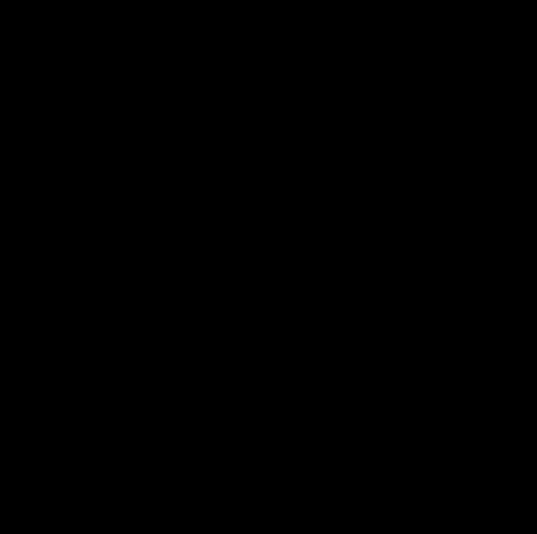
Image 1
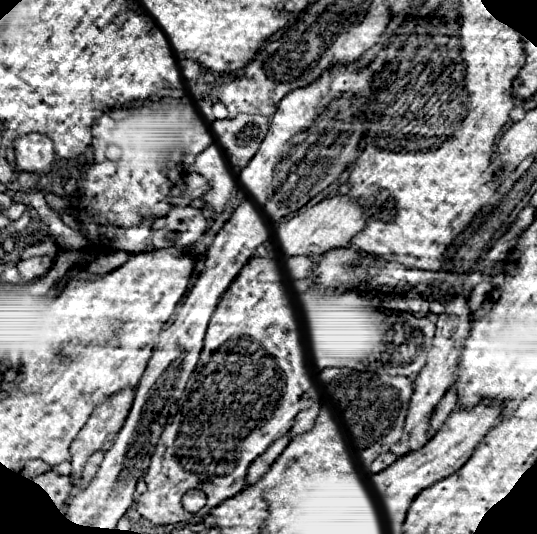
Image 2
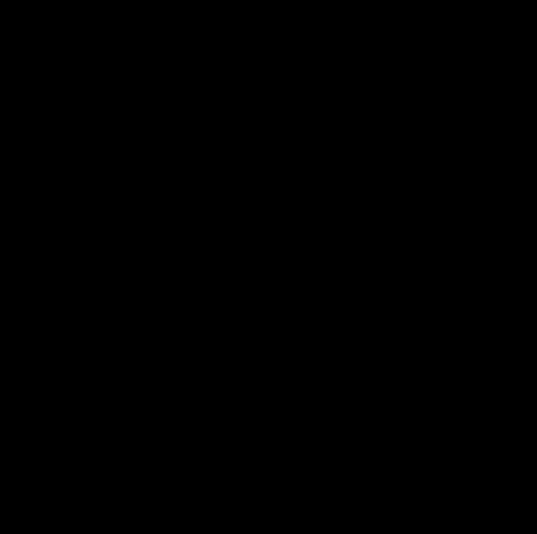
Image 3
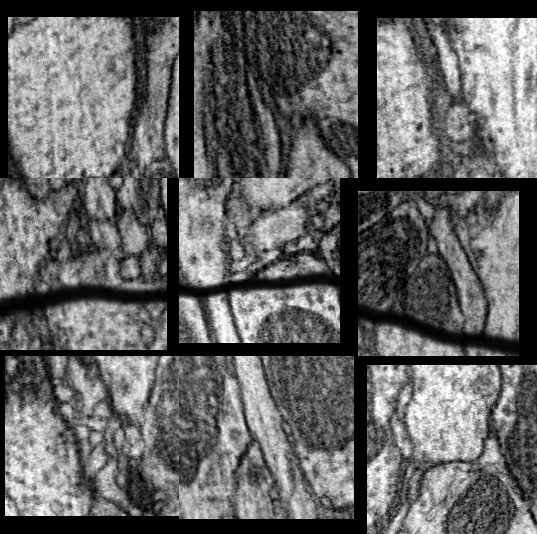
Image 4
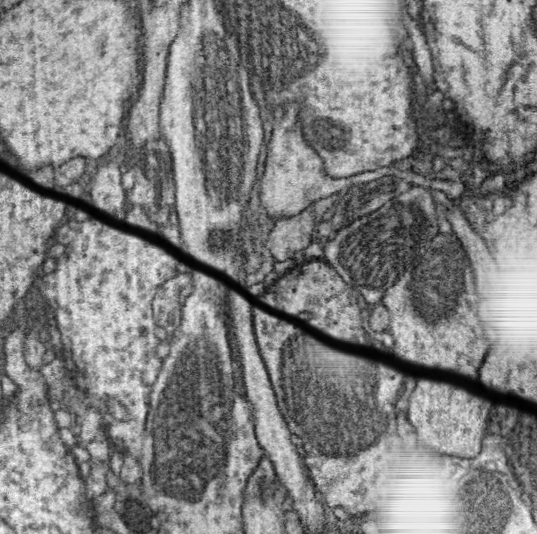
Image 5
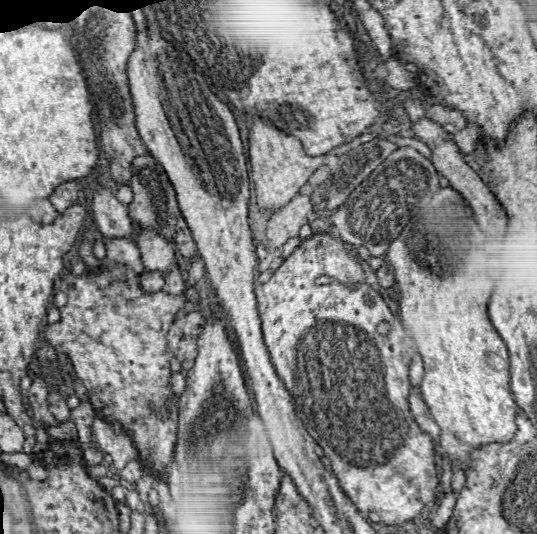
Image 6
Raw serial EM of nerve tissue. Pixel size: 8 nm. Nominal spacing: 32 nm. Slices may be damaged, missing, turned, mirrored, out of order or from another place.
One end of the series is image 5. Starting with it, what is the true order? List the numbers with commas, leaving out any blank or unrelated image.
5, 4, 6, 2

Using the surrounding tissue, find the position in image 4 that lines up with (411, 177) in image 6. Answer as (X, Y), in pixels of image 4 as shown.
(406, 238)

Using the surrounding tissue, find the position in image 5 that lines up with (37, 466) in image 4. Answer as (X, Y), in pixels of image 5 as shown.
(37, 493)

